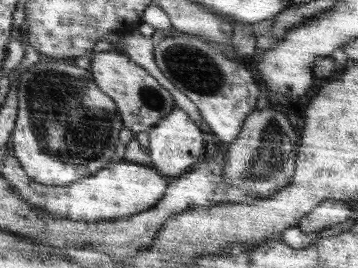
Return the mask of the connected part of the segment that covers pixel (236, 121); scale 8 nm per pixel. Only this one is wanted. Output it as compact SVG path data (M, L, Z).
M167 34L154 47L153 55L158 70L178 91L181 99L192 101L198 107L217 142L234 143L250 112L256 108L256 98L260 94L252 74L244 66L228 60L210 42L204 42L204 38L196 35Z

